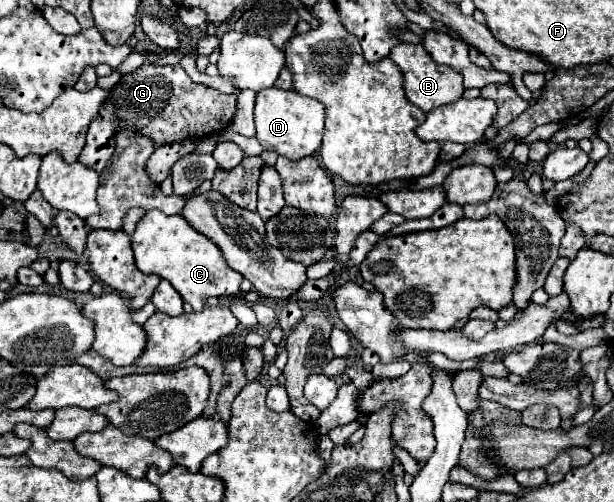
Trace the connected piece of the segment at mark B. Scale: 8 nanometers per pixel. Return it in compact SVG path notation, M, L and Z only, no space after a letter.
M398 43L392 51L390 51L390 59L400 67L402 75L404 75L404 93L408 97L408 101L412 101L416 107L420 107L424 113L452 103L456 99L462 97L464 87L462 87L462 75L456 73L454 69L446 67L446 65L438 65L434 63L434 59L426 53L426 49L422 45L412 45L412 43Z

